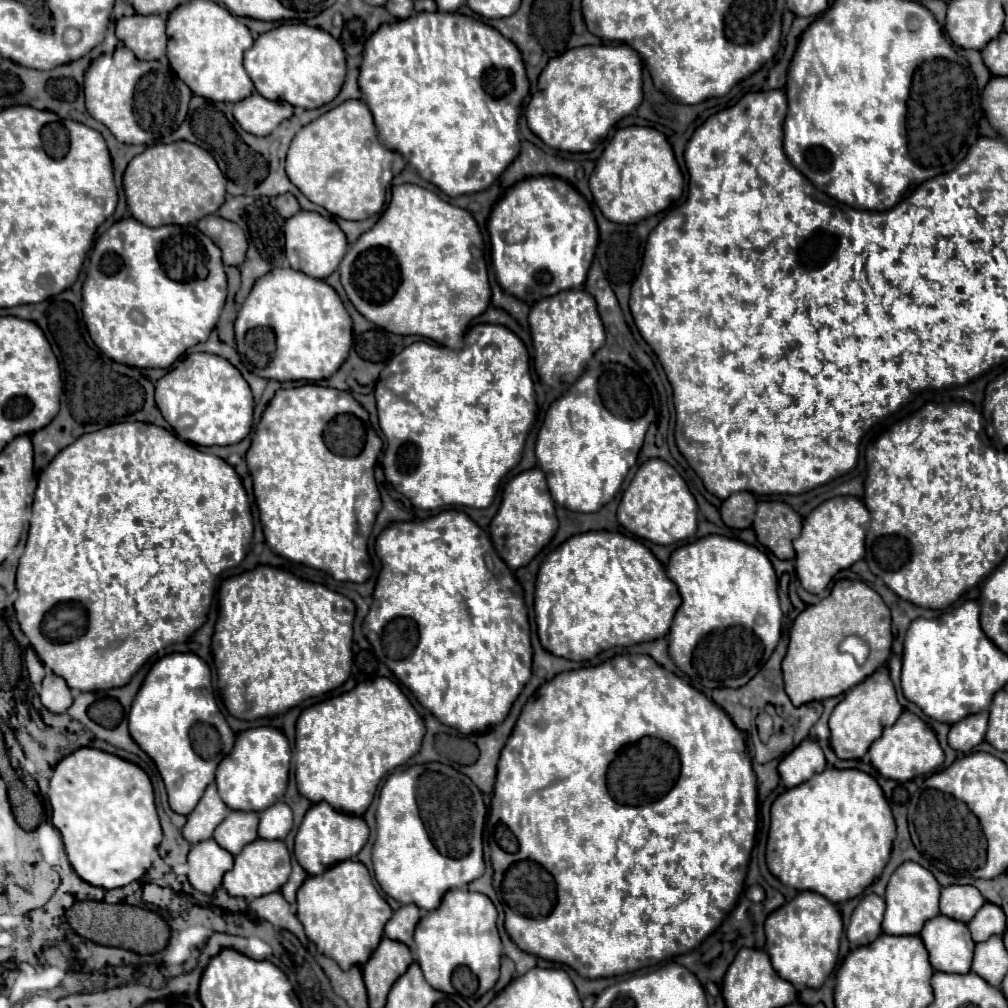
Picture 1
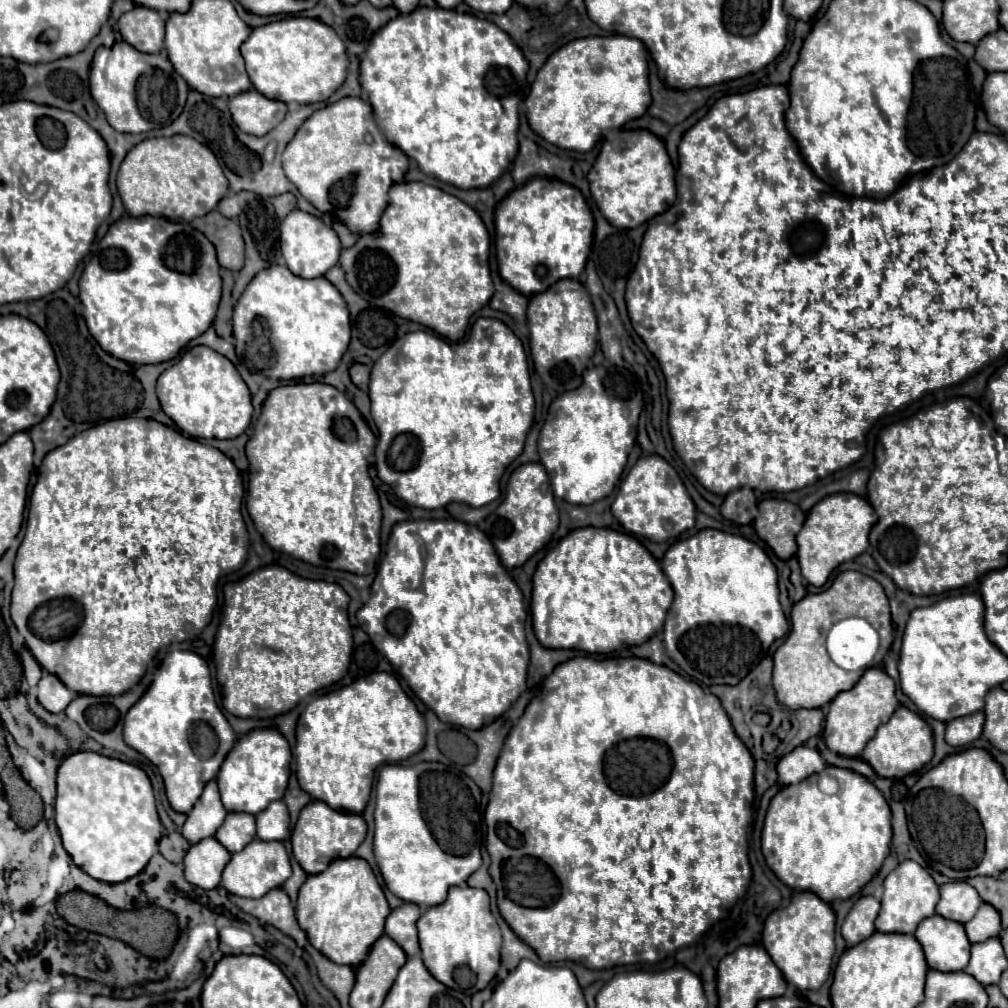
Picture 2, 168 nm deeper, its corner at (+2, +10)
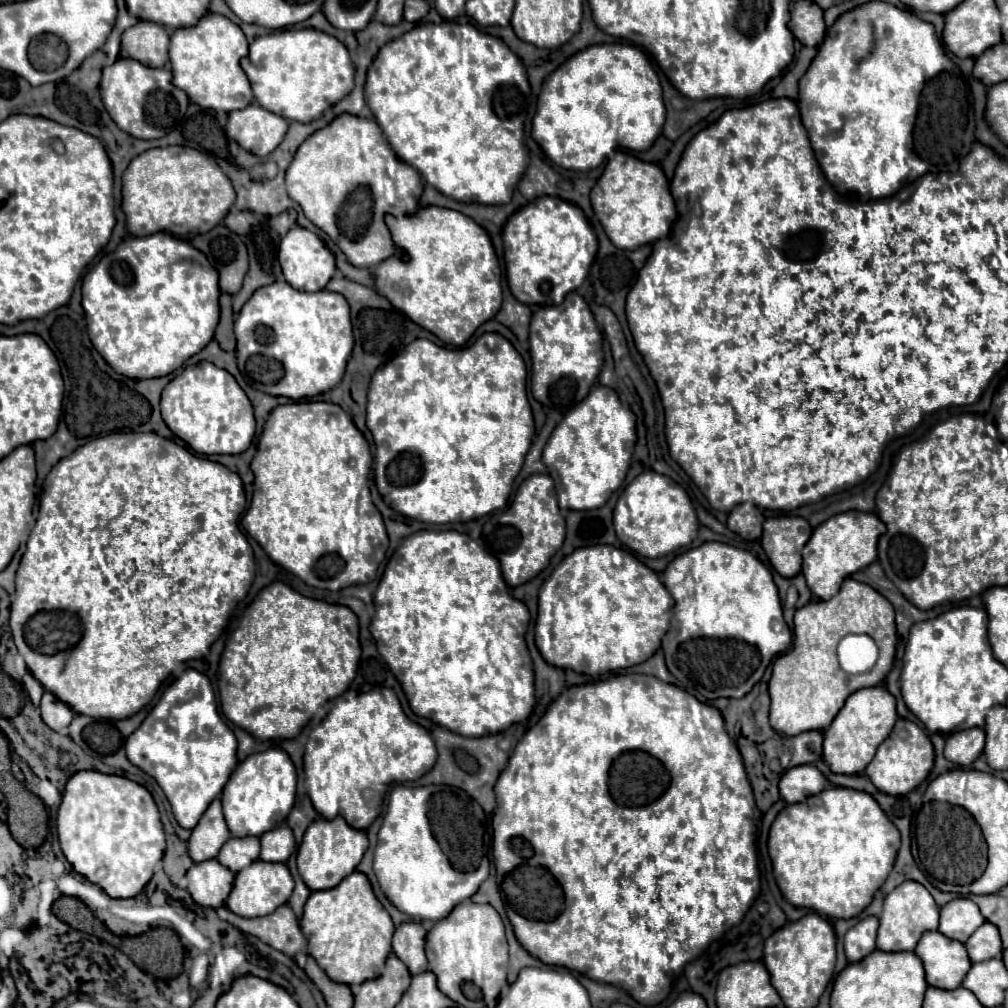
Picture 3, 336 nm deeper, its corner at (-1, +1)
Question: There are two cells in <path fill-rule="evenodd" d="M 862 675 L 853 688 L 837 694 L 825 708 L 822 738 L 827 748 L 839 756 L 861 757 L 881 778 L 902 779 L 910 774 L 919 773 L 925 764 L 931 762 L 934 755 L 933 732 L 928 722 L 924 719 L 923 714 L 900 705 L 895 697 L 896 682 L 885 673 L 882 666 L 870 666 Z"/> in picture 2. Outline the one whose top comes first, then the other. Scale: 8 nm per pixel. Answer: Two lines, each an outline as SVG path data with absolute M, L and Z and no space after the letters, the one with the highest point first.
M868 667L859 681L846 692L840 692L826 706L822 738L827 748L847 758L857 758L863 753L877 729L885 724L900 705L895 692L896 682L881 667Z
M899 705L891 719L879 726L875 737L870 740L860 757L881 778L902 779L913 773L919 773L921 768L931 762L934 753L933 732L923 714Z

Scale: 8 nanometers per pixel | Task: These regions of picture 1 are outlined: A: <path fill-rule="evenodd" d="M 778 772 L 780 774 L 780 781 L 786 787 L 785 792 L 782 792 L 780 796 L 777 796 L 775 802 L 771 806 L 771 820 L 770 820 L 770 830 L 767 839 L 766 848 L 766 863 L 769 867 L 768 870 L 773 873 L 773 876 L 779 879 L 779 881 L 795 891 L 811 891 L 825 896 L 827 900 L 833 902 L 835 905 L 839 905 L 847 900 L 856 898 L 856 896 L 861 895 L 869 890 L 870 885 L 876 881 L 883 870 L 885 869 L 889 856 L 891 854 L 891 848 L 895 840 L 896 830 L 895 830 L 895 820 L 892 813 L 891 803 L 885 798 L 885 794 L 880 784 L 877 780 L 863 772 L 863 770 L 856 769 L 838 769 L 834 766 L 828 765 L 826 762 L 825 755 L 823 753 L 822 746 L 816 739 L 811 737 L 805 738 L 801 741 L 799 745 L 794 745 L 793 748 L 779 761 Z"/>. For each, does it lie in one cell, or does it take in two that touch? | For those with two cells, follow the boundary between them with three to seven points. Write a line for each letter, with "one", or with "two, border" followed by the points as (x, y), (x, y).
A: two, border (828, 765), (808, 779), (786, 789)

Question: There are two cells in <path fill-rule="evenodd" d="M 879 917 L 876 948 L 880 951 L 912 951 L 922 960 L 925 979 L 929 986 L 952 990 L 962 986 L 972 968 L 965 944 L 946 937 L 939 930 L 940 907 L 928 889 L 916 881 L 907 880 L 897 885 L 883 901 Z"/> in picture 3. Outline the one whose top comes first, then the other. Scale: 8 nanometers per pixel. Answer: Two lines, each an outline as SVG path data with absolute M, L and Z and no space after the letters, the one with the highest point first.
M907 880L897 885L883 901L883 911L879 917L876 948L880 951L914 951L918 940L926 931L939 930L940 907L928 889L916 881Z
M940 930L922 934L913 953L922 960L928 985L939 989L961 987L973 965L965 944L946 937Z

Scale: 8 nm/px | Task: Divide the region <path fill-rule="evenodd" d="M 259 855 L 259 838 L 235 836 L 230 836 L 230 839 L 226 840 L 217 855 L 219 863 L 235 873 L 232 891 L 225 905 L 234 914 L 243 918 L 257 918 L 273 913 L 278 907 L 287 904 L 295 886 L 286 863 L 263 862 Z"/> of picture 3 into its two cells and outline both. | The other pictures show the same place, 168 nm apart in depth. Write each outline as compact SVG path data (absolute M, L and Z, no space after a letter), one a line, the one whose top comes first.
M230 836L221 847L217 858L222 866L228 867L230 871L238 874L238 871L250 866L260 855L259 838L235 838Z
M258 858L235 874L232 891L225 902L226 907L236 915L243 918L257 918L269 915L278 907L287 904L290 894L292 894L295 881L288 871L286 863L263 862Z

